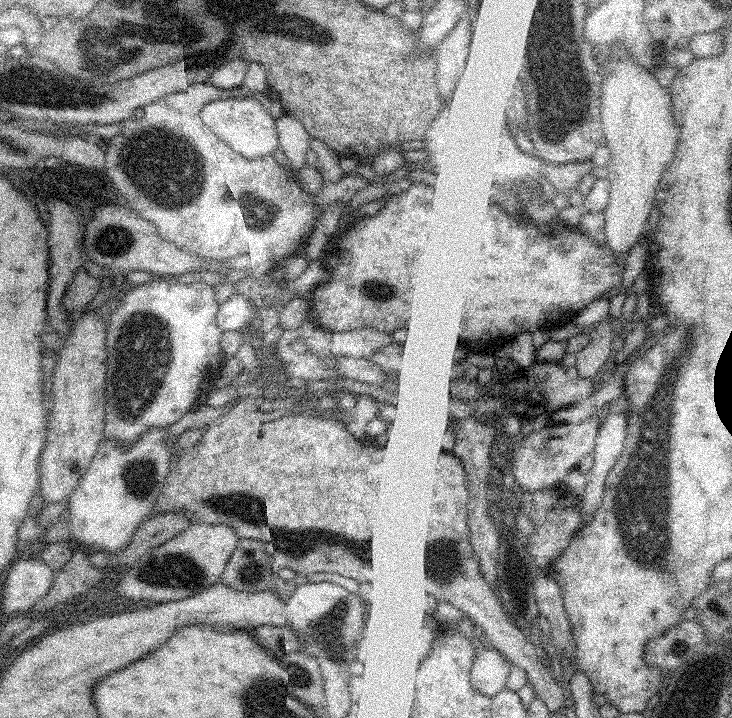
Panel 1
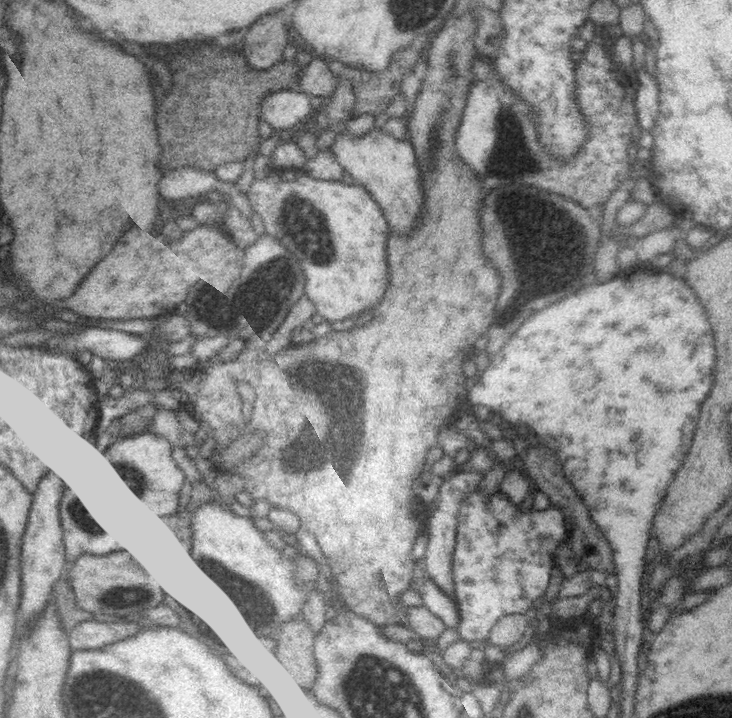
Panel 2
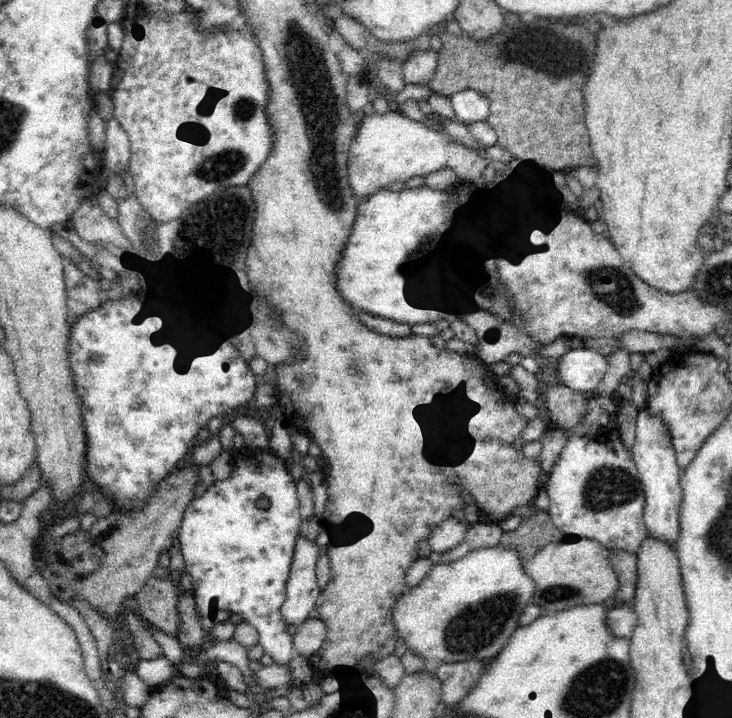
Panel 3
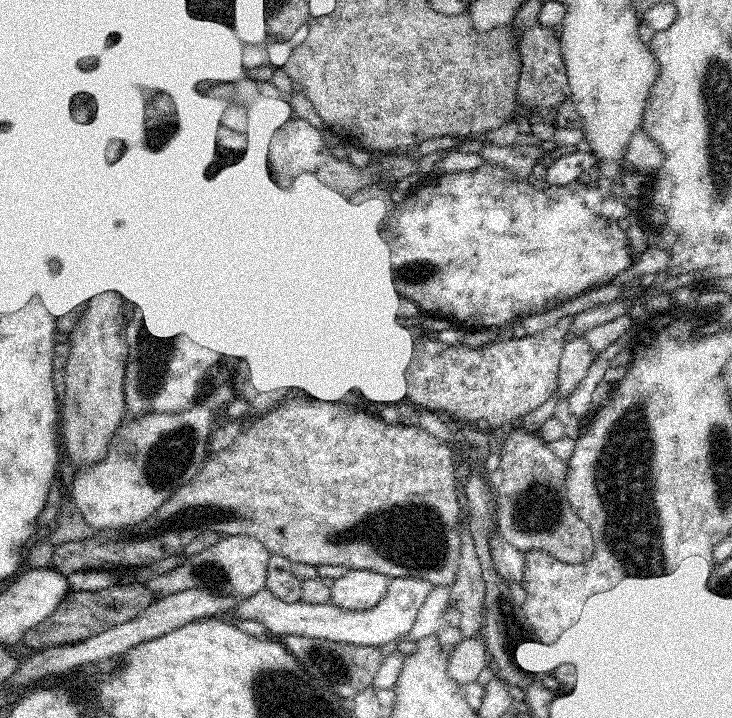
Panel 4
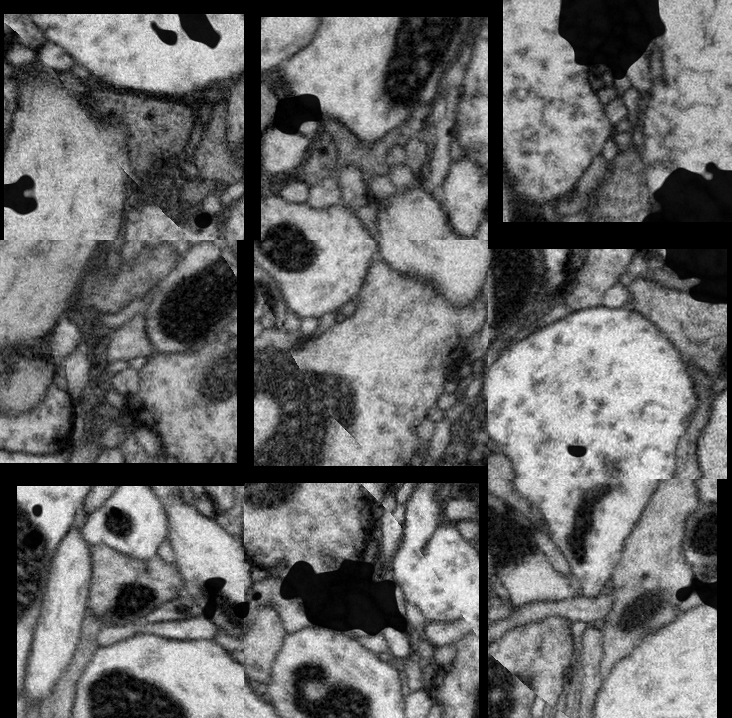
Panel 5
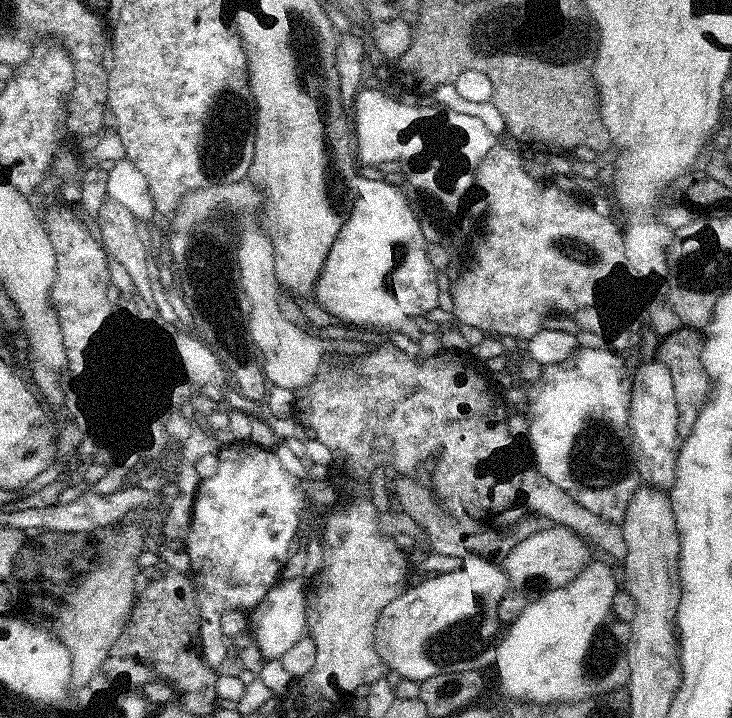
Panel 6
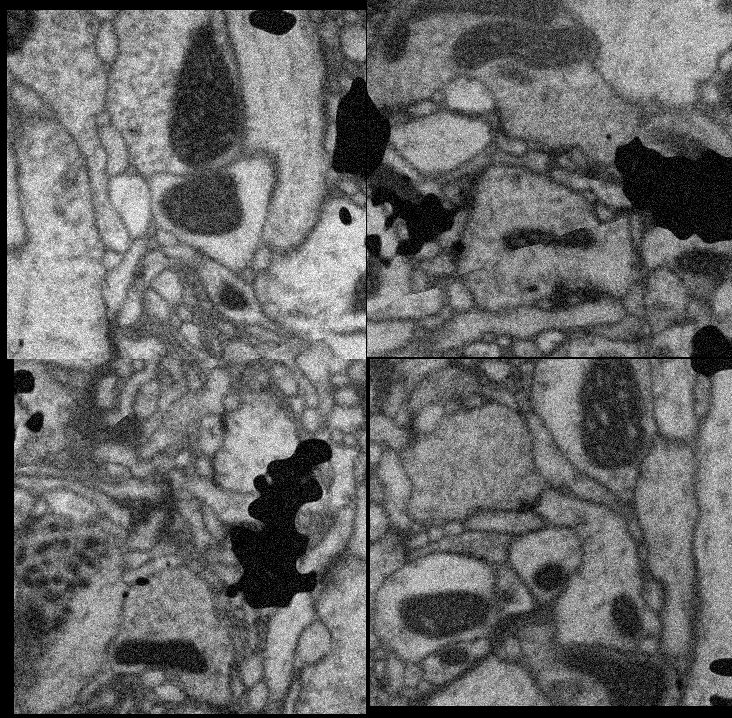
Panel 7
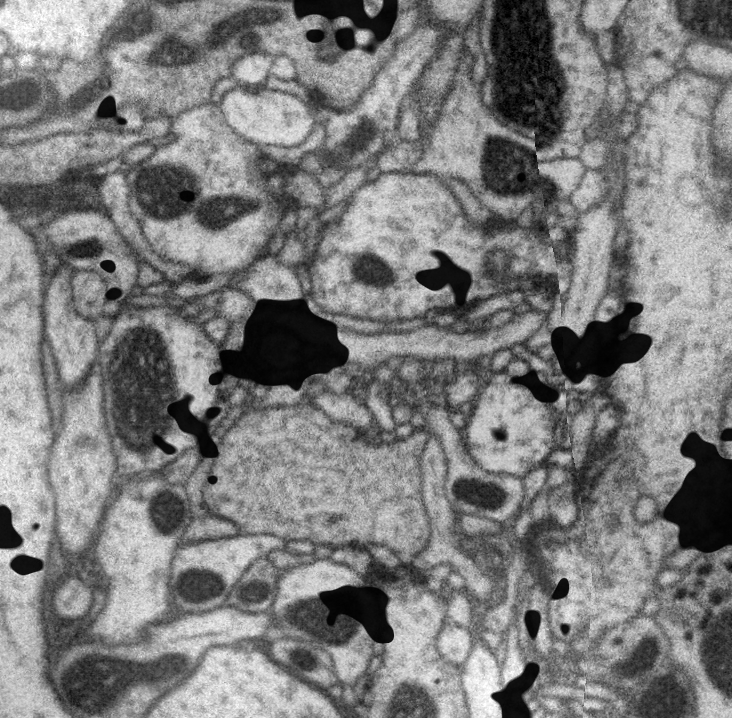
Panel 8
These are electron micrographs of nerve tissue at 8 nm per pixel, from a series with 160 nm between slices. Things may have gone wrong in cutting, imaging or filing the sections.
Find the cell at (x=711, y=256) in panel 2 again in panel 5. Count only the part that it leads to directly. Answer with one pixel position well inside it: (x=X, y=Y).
(x=651, y=578)

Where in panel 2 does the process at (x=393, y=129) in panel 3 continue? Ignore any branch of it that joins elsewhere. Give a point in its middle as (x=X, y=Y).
(x=386, y=169)

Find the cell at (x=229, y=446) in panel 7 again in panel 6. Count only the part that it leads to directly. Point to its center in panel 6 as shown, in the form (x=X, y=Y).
(x=245, y=517)

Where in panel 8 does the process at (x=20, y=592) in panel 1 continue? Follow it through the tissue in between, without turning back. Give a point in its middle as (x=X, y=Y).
(x=72, y=599)

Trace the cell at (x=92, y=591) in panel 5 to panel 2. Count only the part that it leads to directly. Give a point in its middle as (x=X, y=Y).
(x=119, y=585)

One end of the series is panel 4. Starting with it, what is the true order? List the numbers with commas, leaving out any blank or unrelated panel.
4, 1, 8, 7, 6, 3, 2, 5

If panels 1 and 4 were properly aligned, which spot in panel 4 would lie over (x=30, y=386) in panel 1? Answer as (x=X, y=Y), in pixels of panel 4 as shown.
(x=39, y=401)

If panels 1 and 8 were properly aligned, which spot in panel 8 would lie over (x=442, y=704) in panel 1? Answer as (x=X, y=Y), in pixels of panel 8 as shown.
(x=414, y=675)

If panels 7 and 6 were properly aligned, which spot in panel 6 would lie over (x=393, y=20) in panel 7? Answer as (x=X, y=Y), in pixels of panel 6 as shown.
(x=401, y=7)

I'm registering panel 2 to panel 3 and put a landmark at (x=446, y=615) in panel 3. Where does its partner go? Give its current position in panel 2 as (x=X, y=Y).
(x=288, y=592)

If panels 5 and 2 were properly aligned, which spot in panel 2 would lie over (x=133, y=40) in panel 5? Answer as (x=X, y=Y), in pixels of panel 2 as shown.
(x=141, y=16)

